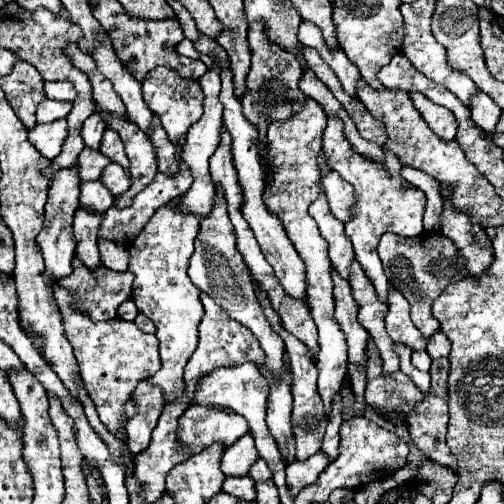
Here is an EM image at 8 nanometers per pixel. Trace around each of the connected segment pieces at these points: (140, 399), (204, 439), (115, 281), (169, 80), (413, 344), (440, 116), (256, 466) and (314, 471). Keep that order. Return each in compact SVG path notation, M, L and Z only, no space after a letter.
M141 381L135 389L135 393L131 395L131 399L137 405L137 413L127 421L127 433L129 433L129 449L133 453L141 453L143 449L147 449L149 441L151 441L151 431L157 425L157 419L161 415L161 405L163 405L163 395L159 393L159 389L155 389L153 385L149 385L147 381Z
M191 405L181 417L177 427L179 445L187 447L191 455L201 453L213 443L221 443L225 449L235 445L239 437L247 433L247 421L227 409Z
M79 259L73 261L73 273L69 277L63 277L63 281L57 281L59 287L67 289L77 303L77 309L85 313L91 321L107 321L117 317L117 307L131 297L131 283L133 283L133 273L129 271L109 271L107 267L99 267L95 273L89 271Z
M157 67L151 73L147 73L143 81L143 99L153 109L153 113L161 119L161 125L167 131L167 137L179 145L179 141L187 135L189 127L199 121L203 115L203 91L199 89L197 81L181 79L173 69L169 67Z
M395 289L389 293L389 313L385 317L385 327L393 341L411 347L413 351L427 349L429 339L423 337L423 333L419 333L419 329L415 329L415 325L411 321L411 307L409 307L407 299Z
M411 93L409 95L415 109L421 113L421 117L425 119L425 123L429 125L429 129L433 133L437 133L437 137L443 137L443 141L451 141L455 139L455 131L457 131L457 121L453 117L453 113L433 101L429 101L427 97L423 97L421 93Z
M257 459L257 463L253 463L249 475L255 479L255 481L265 481L271 477L271 471L267 469L267 463L263 459Z
M321 451L309 457L307 461L289 463L287 465L287 485L289 485L291 497L297 497L305 485L311 485L327 465L329 465L329 459Z

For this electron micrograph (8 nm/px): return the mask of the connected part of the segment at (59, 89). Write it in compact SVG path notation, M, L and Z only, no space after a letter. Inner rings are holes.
M45 81L45 95L57 101L75 101L75 87L69 81Z

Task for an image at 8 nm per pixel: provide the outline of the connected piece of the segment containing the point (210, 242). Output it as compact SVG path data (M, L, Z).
M217 191L211 217L207 217L201 223L201 231L195 239L195 253L189 263L189 277L203 293L207 293L219 307L223 307L225 313L229 313L235 321L239 321L241 325L245 325L247 329L253 331L253 335L257 337L257 341L265 353L265 361L263 361L263 365L257 365L257 369L269 381L269 385L275 383L277 375L283 373L283 369L285 369L285 361L283 361L285 345L283 345L283 339L271 329L271 325L265 319L263 309L257 301L255 285L249 275L249 269L243 263L243 257L239 257L239 251L235 247L235 231L231 229L231 221L227 217L227 205L223 201L221 191Z

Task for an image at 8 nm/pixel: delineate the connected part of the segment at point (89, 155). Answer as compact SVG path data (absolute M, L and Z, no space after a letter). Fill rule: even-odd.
M83 149L79 159L77 159L77 175L81 179L81 183L85 181L97 181L101 171L111 163L109 157L105 157L99 151L91 151L91 149Z

